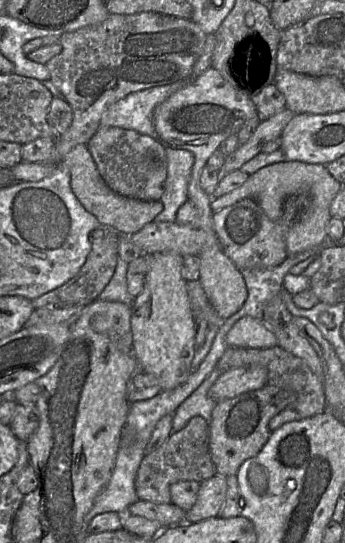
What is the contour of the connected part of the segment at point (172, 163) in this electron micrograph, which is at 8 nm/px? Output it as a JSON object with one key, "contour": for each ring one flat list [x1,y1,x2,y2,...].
{"contour":[[164,144,167,158,167,178,165,191,160,198,163,210,155,221,176,222,178,209,189,199,188,187,192,168,195,162,194,154,185,149,176,149]]}

